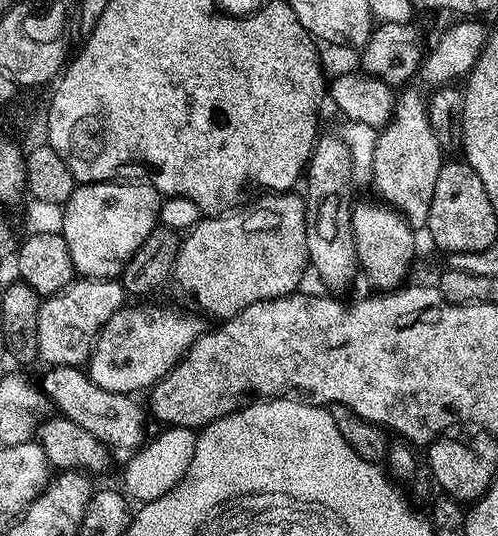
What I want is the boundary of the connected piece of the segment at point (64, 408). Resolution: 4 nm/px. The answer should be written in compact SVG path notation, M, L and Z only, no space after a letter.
M57 366L50 367L46 371L41 382L39 381L39 388L52 405L53 403L56 404L56 411L64 418L81 426L83 430L87 430L89 434L93 435L103 445L111 448L113 446L129 452L138 449L144 443L143 414L140 408L133 402L135 400L130 395L107 392L106 389L99 388L98 385L90 380L88 373L80 367Z

